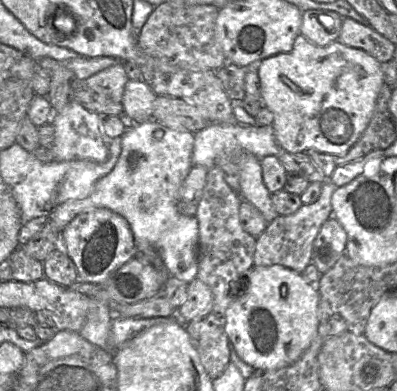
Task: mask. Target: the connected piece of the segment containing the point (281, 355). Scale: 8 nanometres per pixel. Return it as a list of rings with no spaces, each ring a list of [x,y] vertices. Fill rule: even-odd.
[[[281,265],[272,266],[252,266],[252,268],[239,280],[236,280],[232,284],[232,288],[237,288],[237,294],[233,295],[233,300],[229,304],[225,313],[224,330],[229,339],[230,344],[233,346],[238,357],[253,367],[254,369],[275,370],[288,366],[295,362],[303,352],[309,347],[312,340],[318,335],[318,304],[320,295],[316,288],[316,285],[308,283],[302,274],[297,273],[291,269],[288,269]]]

